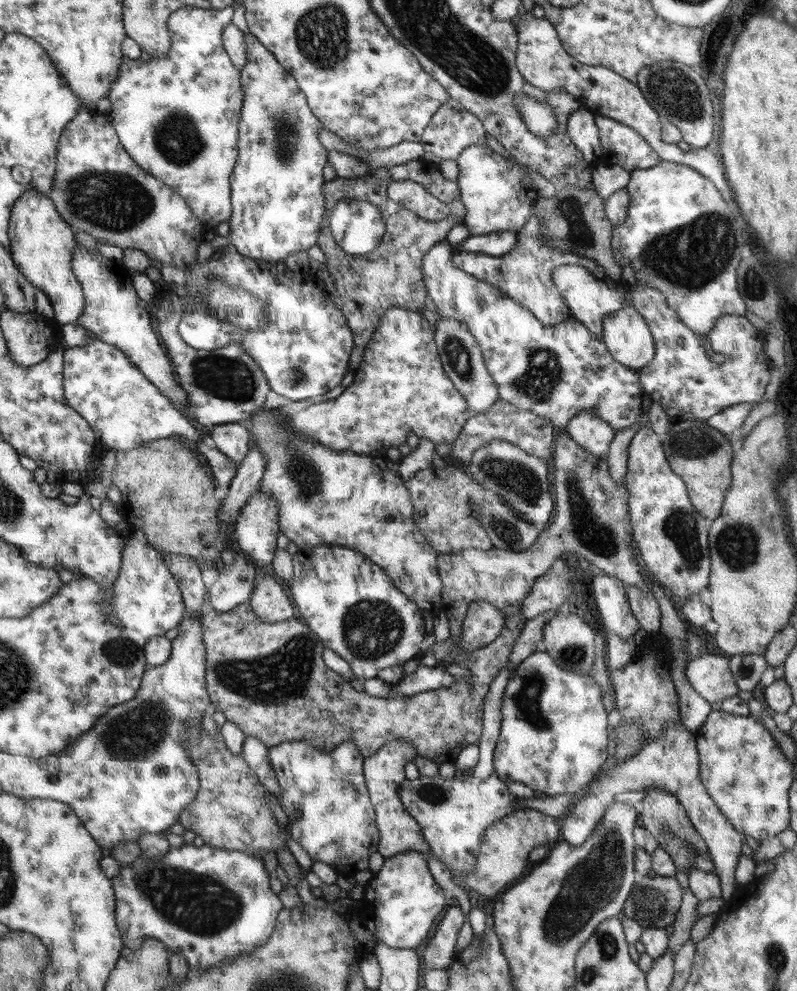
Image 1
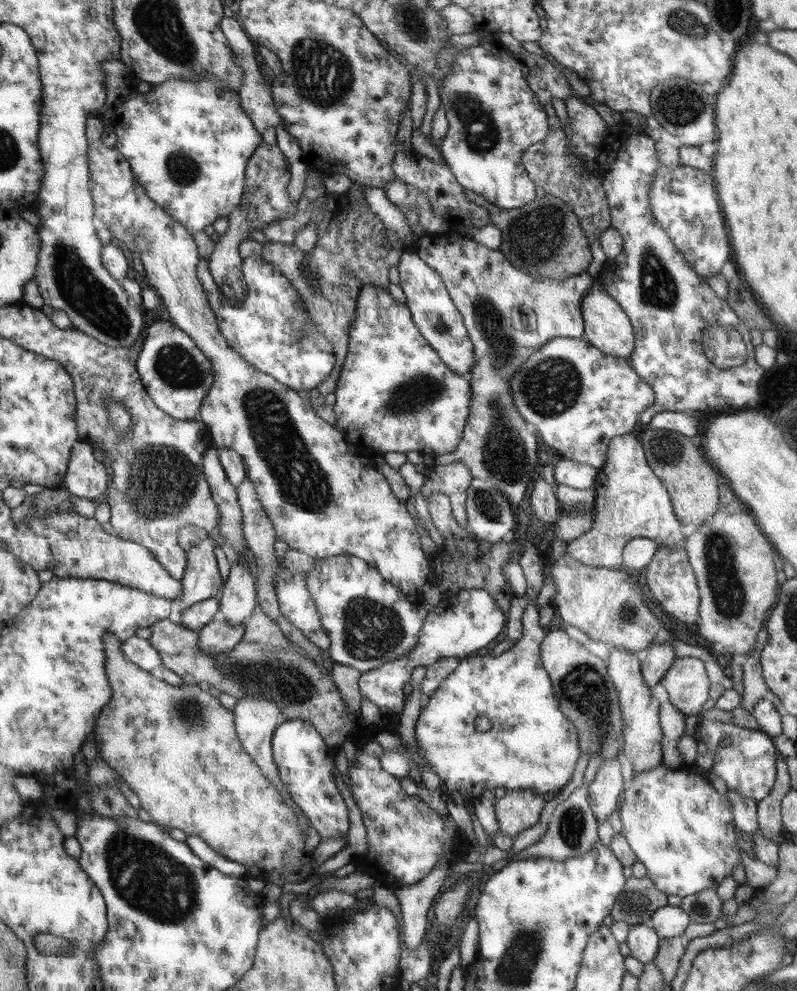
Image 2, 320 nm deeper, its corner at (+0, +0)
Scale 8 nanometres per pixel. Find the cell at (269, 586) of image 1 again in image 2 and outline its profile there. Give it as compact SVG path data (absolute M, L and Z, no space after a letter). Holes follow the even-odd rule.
M219 612L212 622L202 627L199 630L199 648L204 652L228 652L240 643L246 624L232 627L228 622L230 621Z

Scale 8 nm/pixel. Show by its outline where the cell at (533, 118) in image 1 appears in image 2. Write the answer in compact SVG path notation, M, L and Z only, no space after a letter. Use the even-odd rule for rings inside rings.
M480 39L477 46L470 46L455 54L452 72L444 77L439 88L441 108L446 112L448 120L448 132L437 146L444 162L466 190L480 194L488 202L498 208L503 207L504 210L528 205L538 196L536 185L522 164L522 153L542 142L549 133L544 107L529 88L522 68L522 63L494 39Z

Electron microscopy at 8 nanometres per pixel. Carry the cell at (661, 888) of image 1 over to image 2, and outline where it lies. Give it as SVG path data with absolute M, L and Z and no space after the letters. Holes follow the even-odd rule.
M647 876L644 878L636 878L636 877L629 877L626 879L624 888L622 892L617 896L616 902L610 911L610 916L615 921L624 921L630 924L631 926L640 924L641 922L645 925L650 924L652 913L659 909L660 907L667 905L667 895L664 894L661 890L658 890L655 887L655 884L650 880Z

